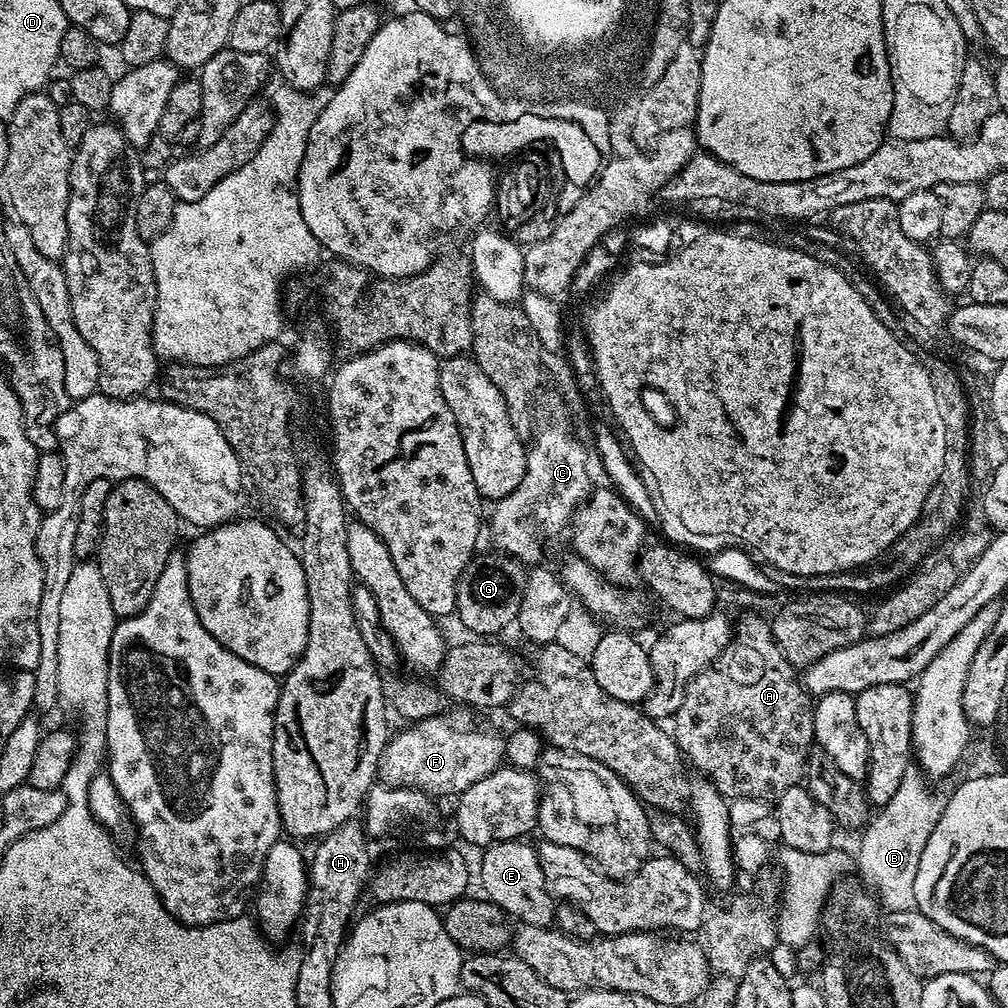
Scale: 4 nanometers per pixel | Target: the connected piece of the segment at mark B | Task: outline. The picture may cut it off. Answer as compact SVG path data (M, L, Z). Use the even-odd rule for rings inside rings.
M910 770L902 778L898 794L869 819L862 832L860 872L884 895L884 904L888 908L916 908L914 880L918 878L918 862L922 862L922 850L926 850L926 842L930 842L930 834L944 813L945 801L932 796L924 783L923 772Z

